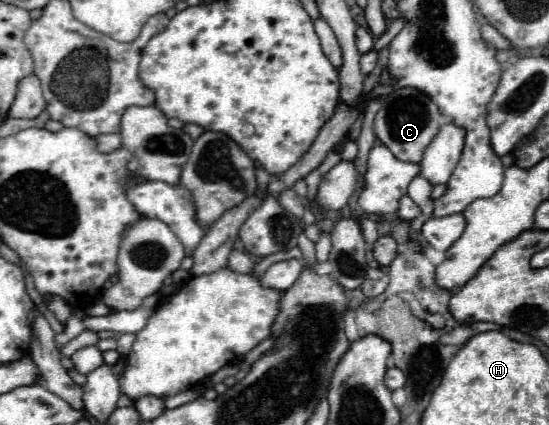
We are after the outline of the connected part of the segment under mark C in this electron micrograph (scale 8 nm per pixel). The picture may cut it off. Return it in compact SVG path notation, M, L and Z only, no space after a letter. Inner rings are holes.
M400 88L386 96L382 108L374 118L374 134L380 144L384 144L398 160L402 162L420 162L426 146L438 134L440 128L440 110L438 106L422 92L414 88Z

